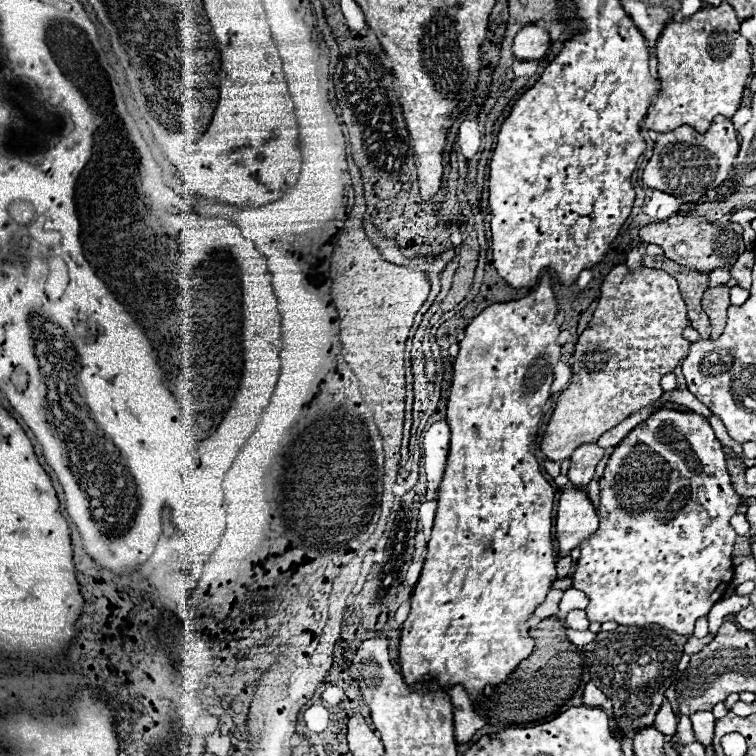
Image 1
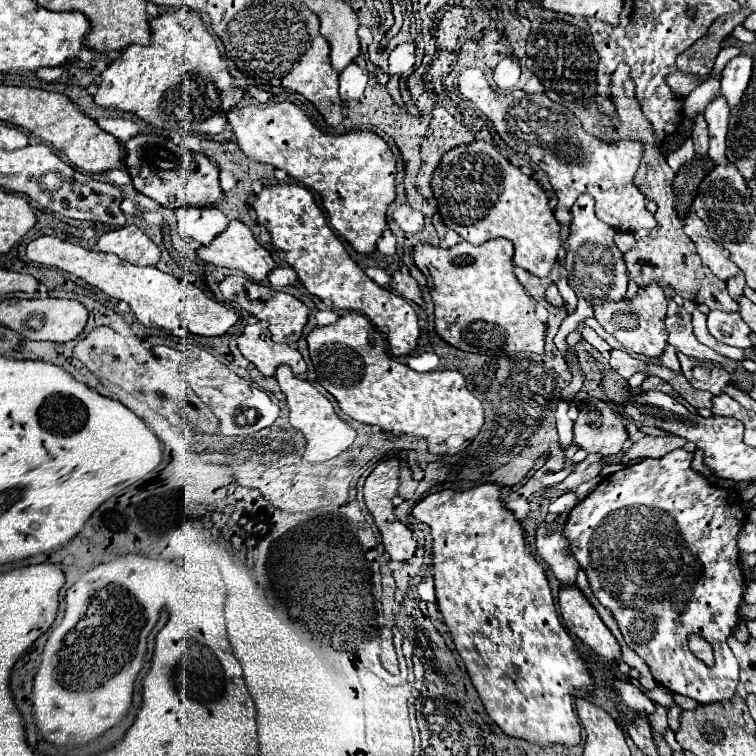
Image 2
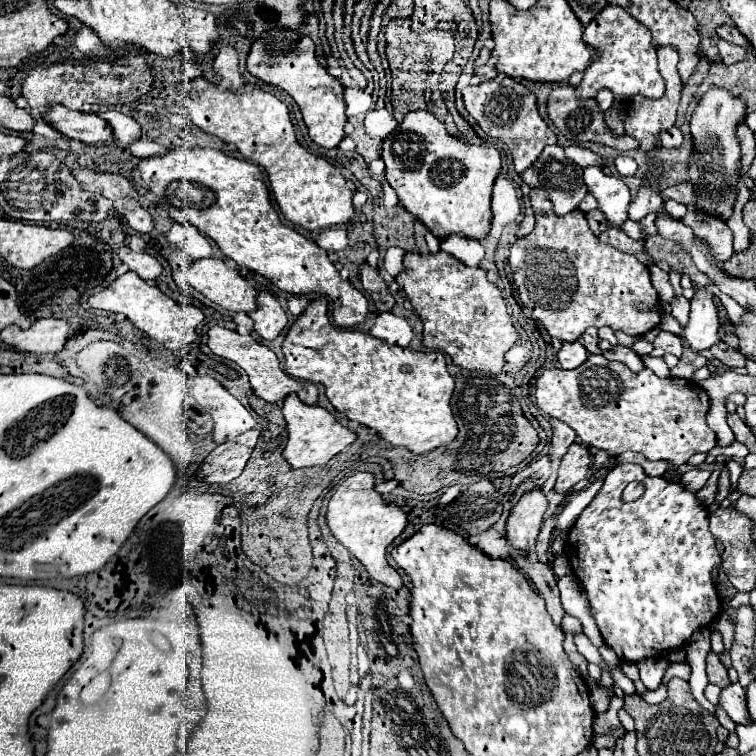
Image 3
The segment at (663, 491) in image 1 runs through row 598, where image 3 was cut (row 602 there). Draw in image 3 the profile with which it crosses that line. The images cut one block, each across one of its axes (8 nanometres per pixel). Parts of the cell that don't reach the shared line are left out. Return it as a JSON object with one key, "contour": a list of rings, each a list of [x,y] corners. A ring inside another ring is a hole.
{"contour":[[[618,464],[604,478],[594,500],[576,518],[564,554],[588,594],[590,614],[598,624],[604,644],[608,644],[620,660],[640,662],[682,648],[698,628],[710,624],[722,610],[710,576],[712,568],[720,564],[720,552],[708,528],[708,514],[708,508],[698,502],[696,494],[688,492],[682,484],[650,478],[638,464]],[[632,480],[644,484],[644,494],[636,502],[626,504],[620,500],[620,494]]]}

